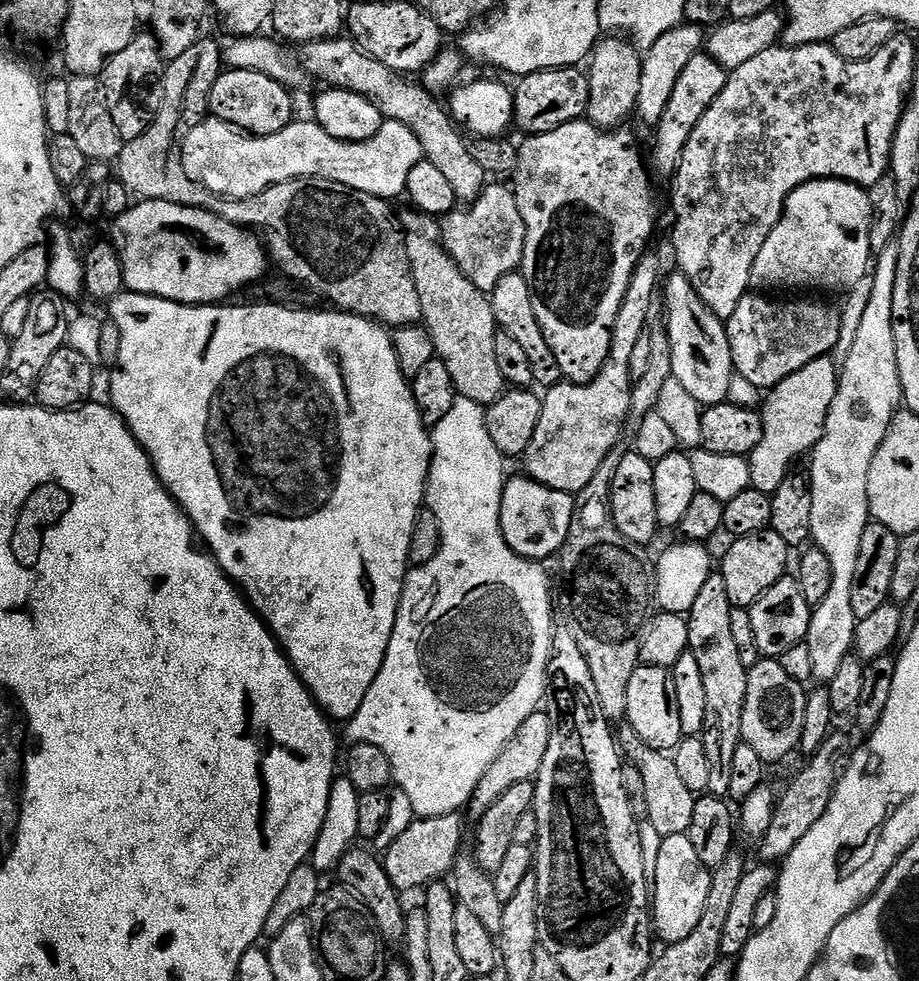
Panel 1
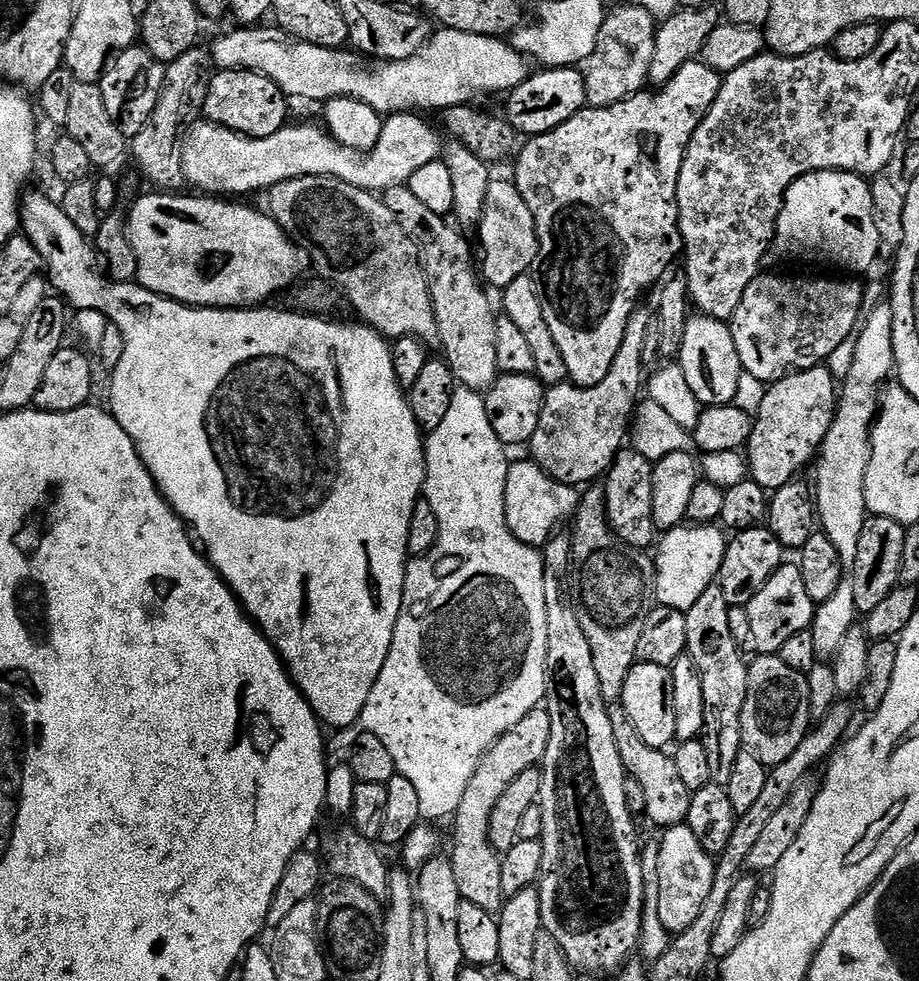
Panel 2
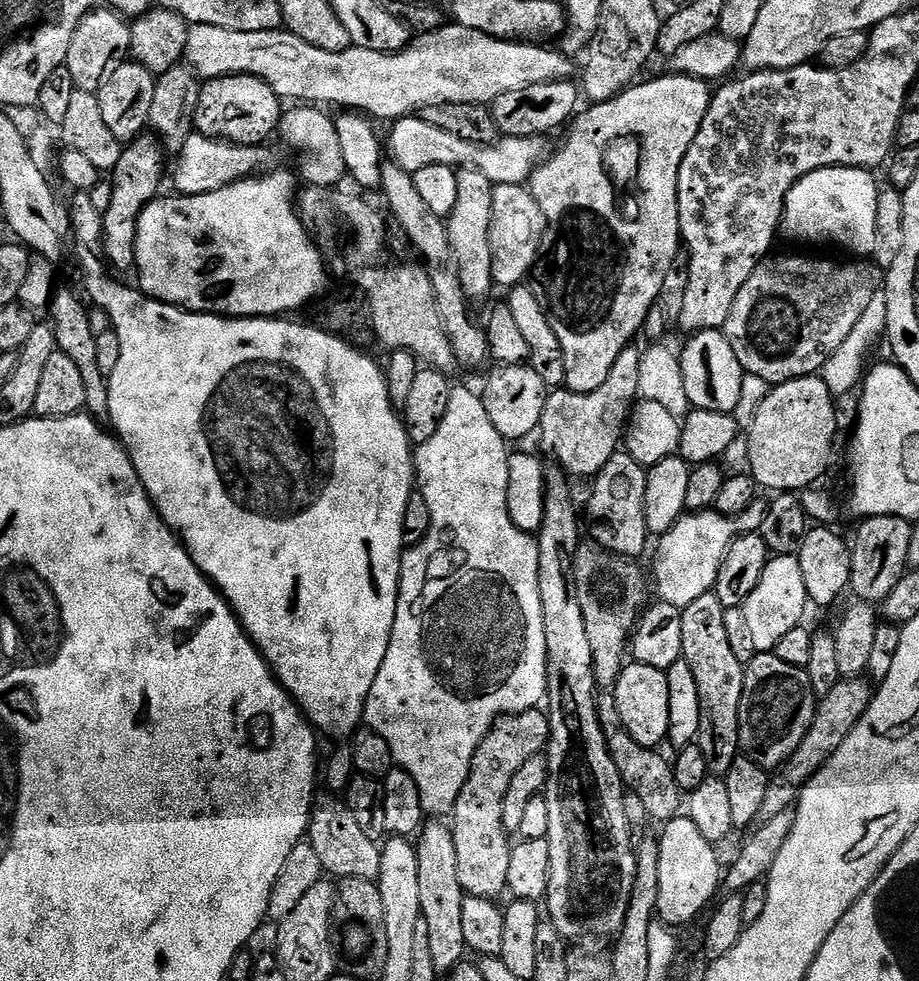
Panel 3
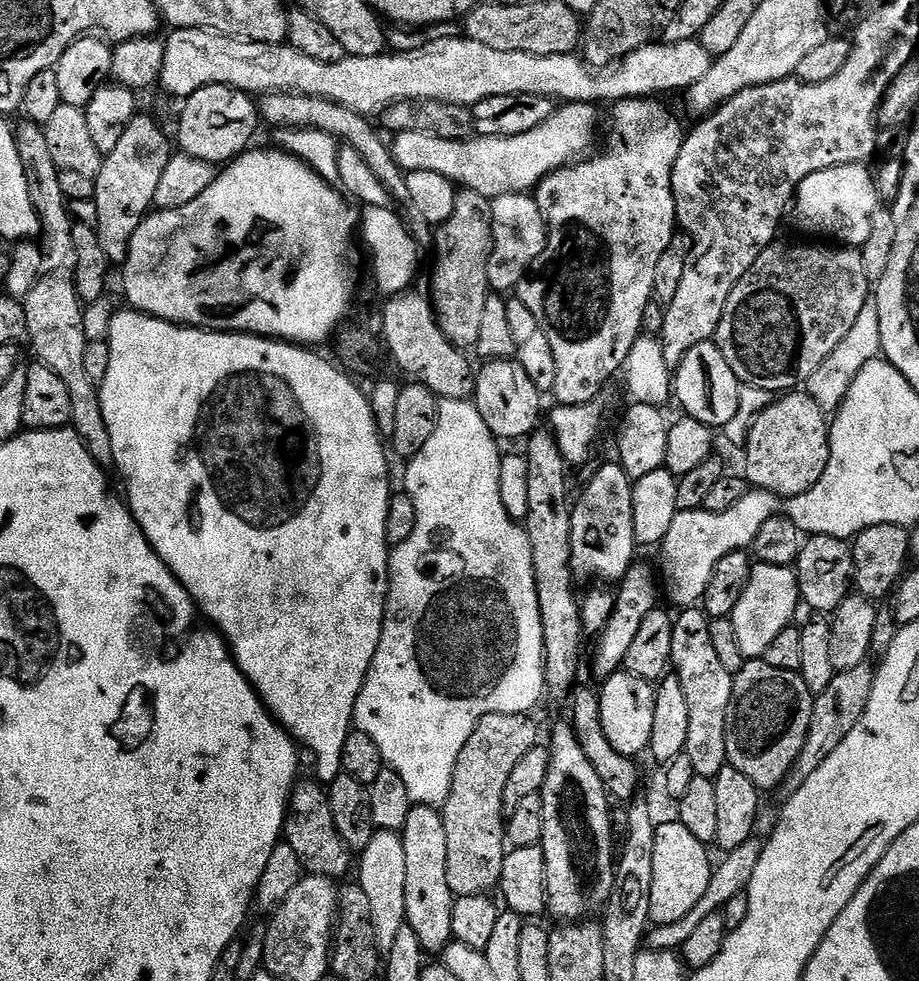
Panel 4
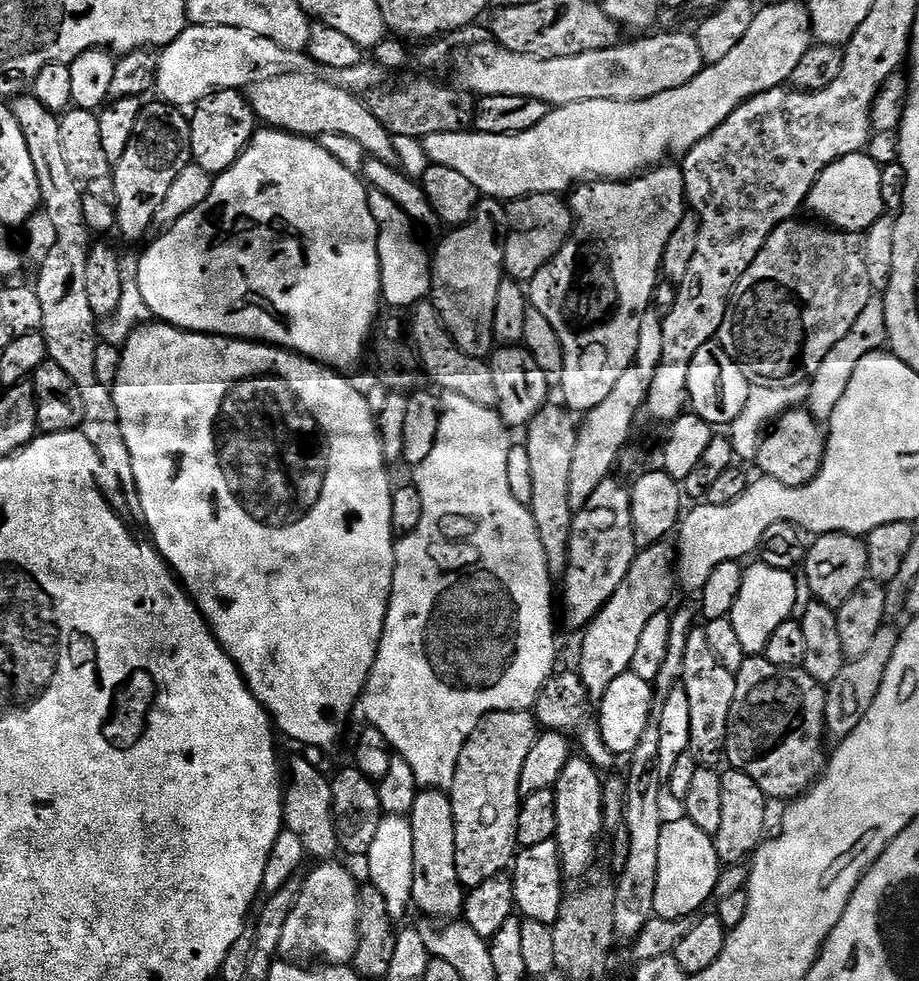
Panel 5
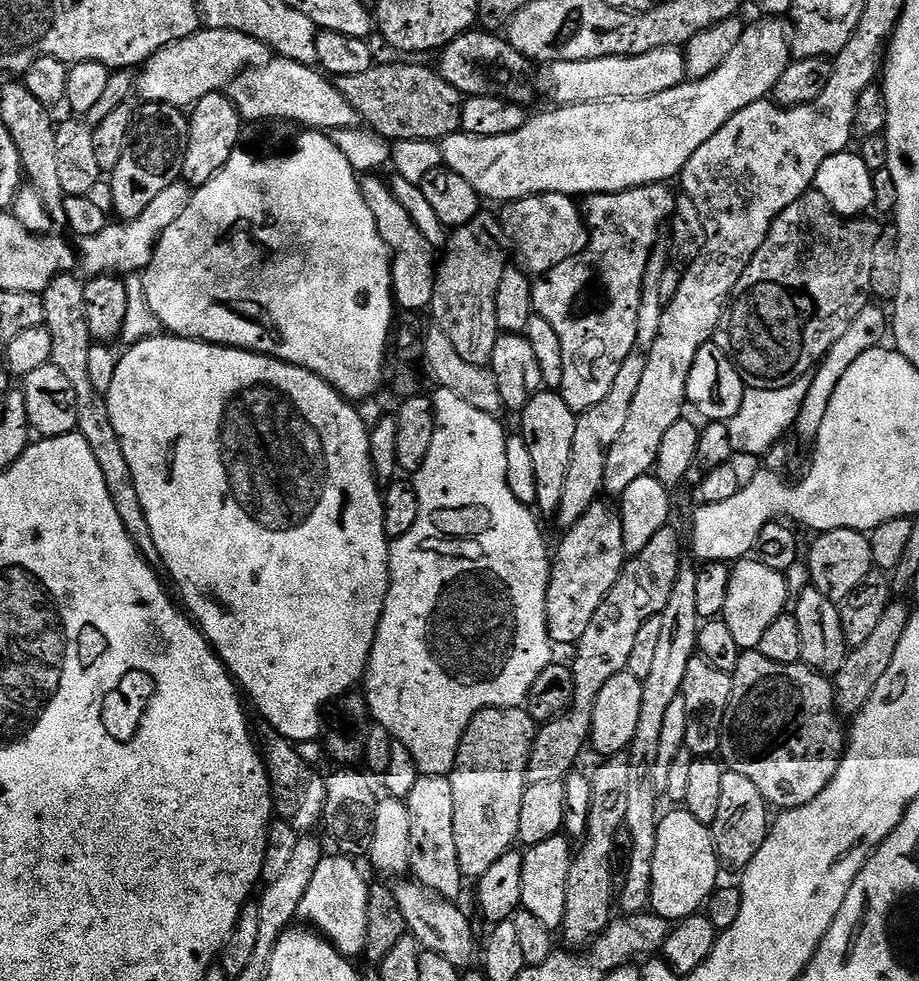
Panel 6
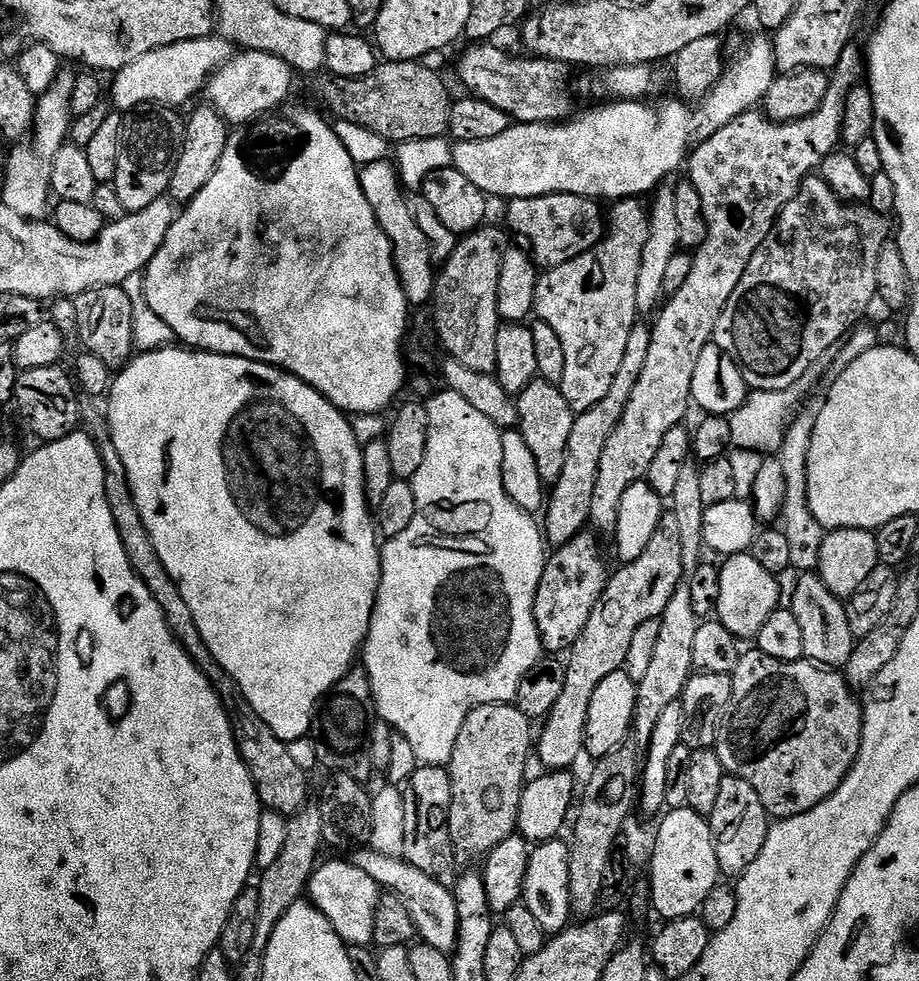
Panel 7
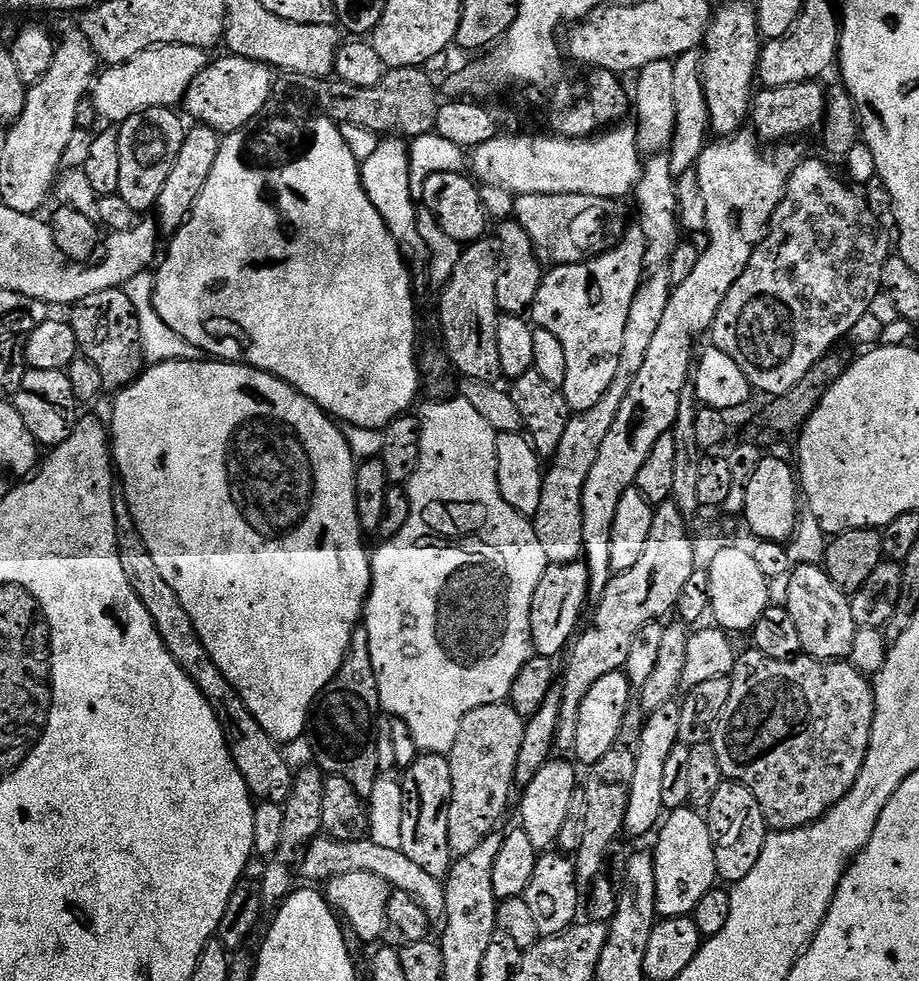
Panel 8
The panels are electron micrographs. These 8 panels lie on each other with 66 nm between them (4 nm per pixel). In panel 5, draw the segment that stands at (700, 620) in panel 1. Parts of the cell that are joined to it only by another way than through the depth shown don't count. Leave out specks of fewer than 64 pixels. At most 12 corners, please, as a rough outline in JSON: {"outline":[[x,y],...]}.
{"outline":[[703,627],[690,631],[681,683],[689,752],[715,765],[728,747],[735,673]]}

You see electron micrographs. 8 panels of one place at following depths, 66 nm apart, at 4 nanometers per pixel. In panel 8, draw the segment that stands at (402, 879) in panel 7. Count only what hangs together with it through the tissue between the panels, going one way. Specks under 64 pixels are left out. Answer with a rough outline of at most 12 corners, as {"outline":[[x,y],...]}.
{"outline":[[323,834],[304,849],[298,872],[327,882],[378,874],[410,894],[429,921],[444,918],[444,886],[400,850],[370,838]]}

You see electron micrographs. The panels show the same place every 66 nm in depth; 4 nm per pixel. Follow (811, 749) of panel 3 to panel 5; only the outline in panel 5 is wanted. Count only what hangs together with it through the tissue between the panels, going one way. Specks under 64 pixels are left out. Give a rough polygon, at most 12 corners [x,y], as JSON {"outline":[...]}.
{"outline":[[885,626],[826,688],[824,726],[847,738],[866,718],[900,641]]}

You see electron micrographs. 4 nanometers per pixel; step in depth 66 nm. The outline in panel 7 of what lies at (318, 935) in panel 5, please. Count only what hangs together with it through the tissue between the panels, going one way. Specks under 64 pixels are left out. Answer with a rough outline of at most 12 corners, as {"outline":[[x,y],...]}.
{"outline":[[347,859],[306,892],[345,944],[372,944],[382,889]]}

